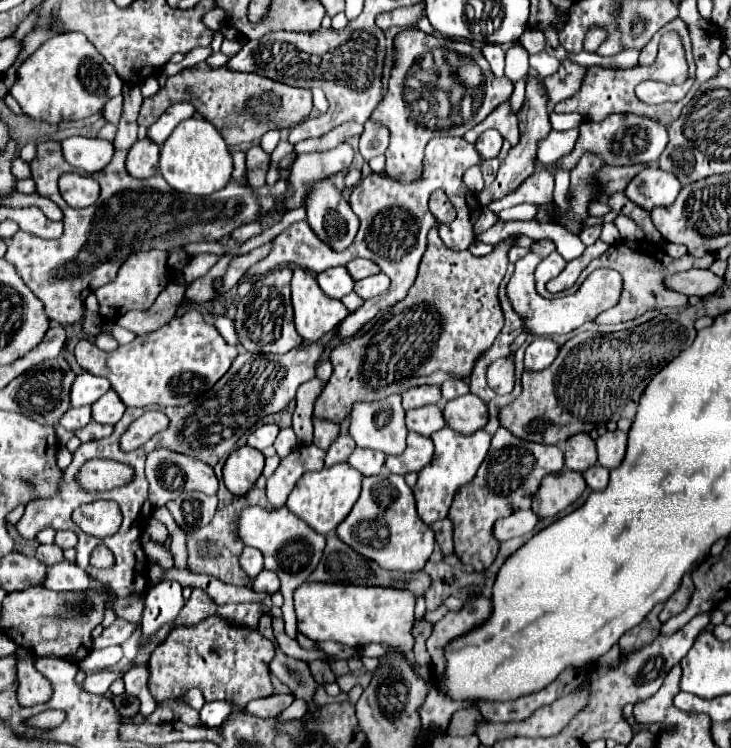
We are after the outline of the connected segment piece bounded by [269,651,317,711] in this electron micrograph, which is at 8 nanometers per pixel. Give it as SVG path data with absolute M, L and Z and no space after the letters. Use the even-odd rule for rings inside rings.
M281 651L275 653L275 659L269 663L271 673L281 679L281 683L285 683L295 697L301 697L309 703L309 711L315 707L313 703L313 691L317 687L315 679L309 673L309 667L297 659L289 659L287 655L283 655Z

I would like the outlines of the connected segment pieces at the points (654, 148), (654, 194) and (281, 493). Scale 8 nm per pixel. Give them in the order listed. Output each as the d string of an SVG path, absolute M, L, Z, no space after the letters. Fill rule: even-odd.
M609 115L601 123L583 123L579 127L579 137L573 151L561 157L555 167L569 171L585 151L593 151L593 155L601 155L605 165L621 167L621 165L637 165L637 163L655 163L667 145L667 129L651 119L637 115Z
M647 167L637 177L633 177L625 189L625 195L635 205L651 211L655 207L669 207L679 191L681 185L675 175L669 175L659 167Z
M299 445L285 459L281 459L277 471L267 479L267 499L273 507L283 507L287 495L307 471L323 469L325 451L317 445Z

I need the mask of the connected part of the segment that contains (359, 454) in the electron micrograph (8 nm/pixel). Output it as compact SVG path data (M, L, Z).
M355 449L347 461L351 467L355 467L361 475L369 477L369 475L379 475L385 463L385 455L381 451L373 451L373 449Z

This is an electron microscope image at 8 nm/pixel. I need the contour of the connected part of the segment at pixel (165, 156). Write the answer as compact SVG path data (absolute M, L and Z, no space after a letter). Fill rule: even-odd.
M191 117L179 123L179 127L161 145L159 171L175 191L191 195L211 195L229 183L233 173L233 159L229 147L213 127L213 123L209 123L207 119Z

